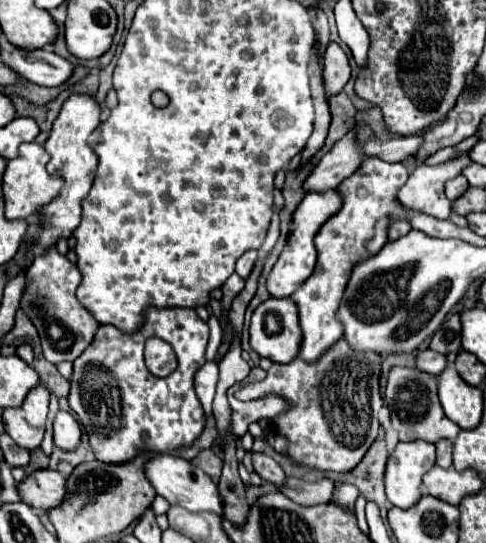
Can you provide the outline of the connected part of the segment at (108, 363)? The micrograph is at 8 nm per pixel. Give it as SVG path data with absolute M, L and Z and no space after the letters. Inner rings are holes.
M149 306L145 310L145 322L131 334L121 332L113 324L101 324L93 336L93 342L87 350L73 360L73 376L71 376L71 392L69 392L69 406L83 422L89 444L95 452L95 458L101 462L127 462L141 450L181 450L191 448L193 442L201 436L205 428L205 414L203 406L195 394L195 372L207 362L205 348L209 340L209 326L203 322L193 308L157 308ZM147 338L161 338L171 344L177 356L177 370L165 378L153 376L143 364L143 346Z

